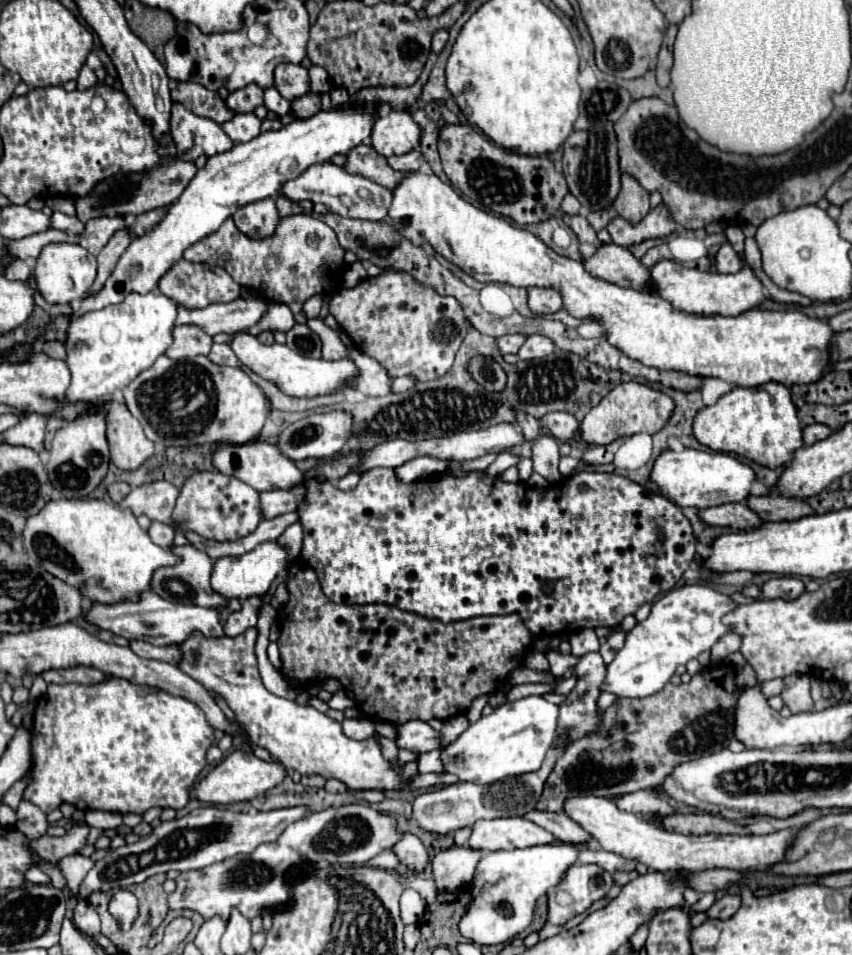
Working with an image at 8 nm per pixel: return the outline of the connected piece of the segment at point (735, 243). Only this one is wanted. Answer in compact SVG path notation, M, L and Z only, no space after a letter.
M728 226L724 230L724 236L726 236L728 244L732 244L732 248L744 258L744 234L742 234L742 230L738 226Z

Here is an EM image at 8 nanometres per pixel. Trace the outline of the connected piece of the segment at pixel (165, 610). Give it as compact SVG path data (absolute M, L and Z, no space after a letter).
M150 590L142 592L138 602L130 602L130 600L122 600L122 602L116 602L116 604L94 602L92 608L84 616L84 620L88 624L94 624L96 628L110 630L110 632L114 632L118 636L124 636L128 640L146 640L154 646L182 644L194 632L200 632L206 638L220 638L220 636L224 636L220 618L222 618L220 608L202 608L202 606L176 604L176 602L170 602L170 600L164 600L164 598L156 596Z

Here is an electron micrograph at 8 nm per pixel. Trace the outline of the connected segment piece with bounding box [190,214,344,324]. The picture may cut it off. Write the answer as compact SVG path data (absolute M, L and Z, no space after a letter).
M292 214L292 216L284 216L280 218L276 232L264 240L252 240L246 234L242 234L234 220L228 218L218 232L214 232L212 236L206 236L204 240L196 242L190 250L194 250L194 262L208 262L208 264L216 264L220 268L226 268L228 274L244 288L254 290L256 294L264 296L268 302L280 302L280 304L288 304L292 308L292 312L296 314L296 320L302 324L306 322L304 314L302 314L302 304L314 296L314 294L334 294L340 288L340 266L344 264L344 248L338 244L336 232L324 224L318 218L312 218L308 214Z

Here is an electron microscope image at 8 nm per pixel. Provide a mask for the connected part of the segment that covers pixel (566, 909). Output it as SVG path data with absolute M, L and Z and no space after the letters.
M596 864L570 866L562 882L550 892L548 922L558 926L566 924L576 914L588 910L594 902L606 898L612 886L612 872L606 872Z

